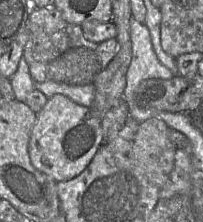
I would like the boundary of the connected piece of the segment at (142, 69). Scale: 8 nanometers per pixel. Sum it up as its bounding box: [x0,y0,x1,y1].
[123,17,173,122]

